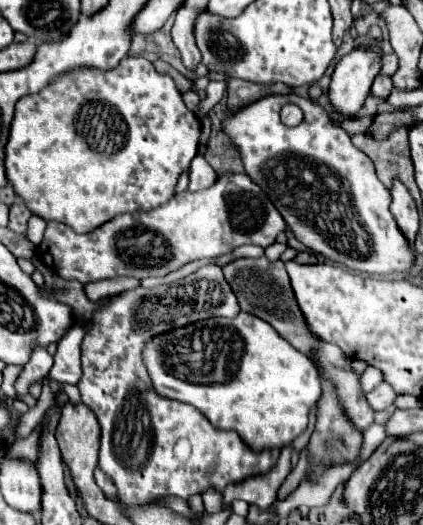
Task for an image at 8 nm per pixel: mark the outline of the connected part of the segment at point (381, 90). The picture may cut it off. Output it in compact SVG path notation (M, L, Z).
M377 76L375 82L373 82L373 86L371 86L371 92L373 92L375 96L379 96L379 98L389 98L391 90L393 90L393 80L391 80L391 76Z

